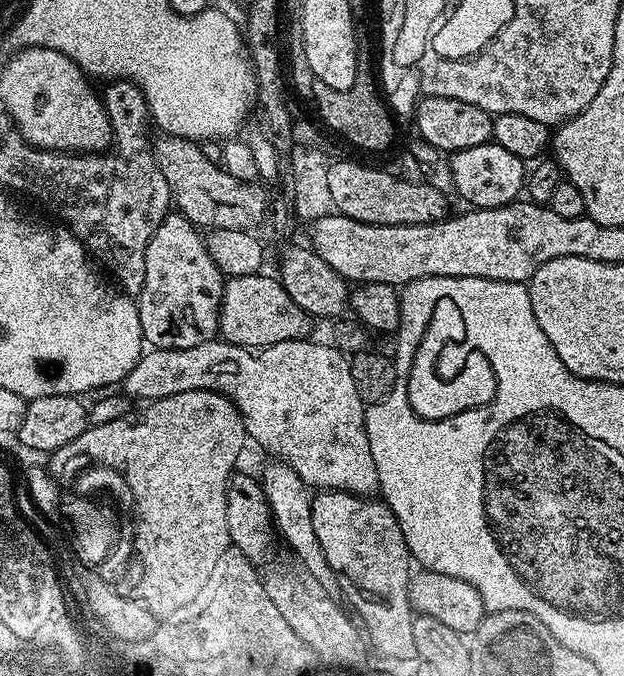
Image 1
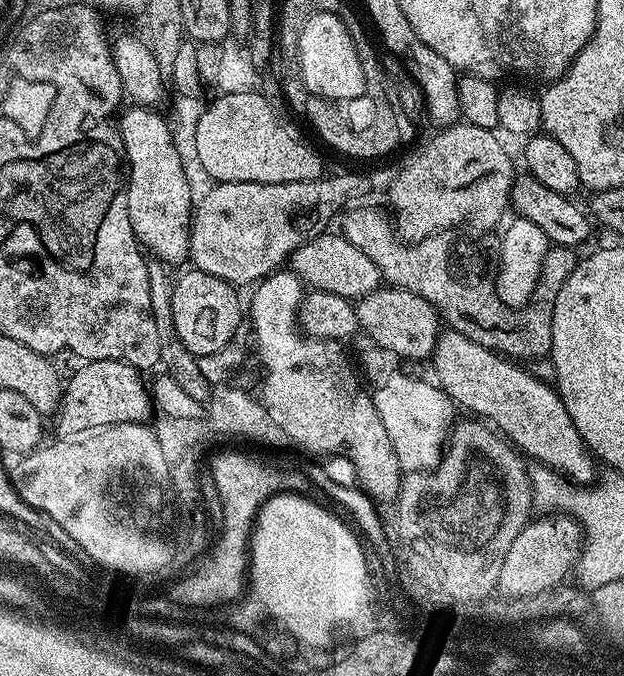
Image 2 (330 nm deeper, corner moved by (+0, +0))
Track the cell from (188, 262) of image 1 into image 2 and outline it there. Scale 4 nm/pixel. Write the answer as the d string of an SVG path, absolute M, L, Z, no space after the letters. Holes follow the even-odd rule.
M128 106L119 113L118 131L124 143L124 159L128 169L128 217L137 240L155 259L162 260L173 266L179 265L179 260L187 261L188 239L191 234L194 197L187 182L182 158L173 140L173 129L169 121L159 116L153 107Z

